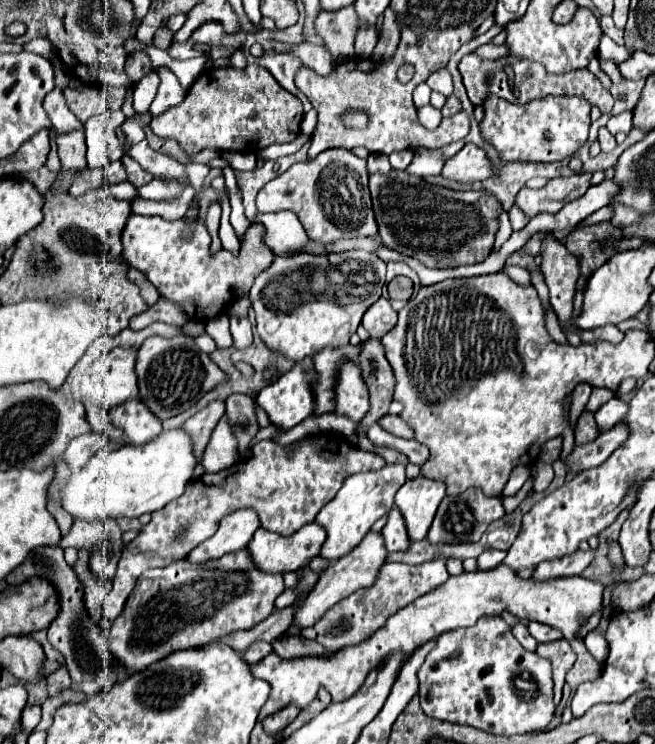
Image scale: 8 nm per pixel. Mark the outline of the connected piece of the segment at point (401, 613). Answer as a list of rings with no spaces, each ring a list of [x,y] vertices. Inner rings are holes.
[[[497,565],[489,571],[473,571],[449,577],[441,587],[421,595],[413,603],[393,613],[383,627],[379,627],[359,645],[343,647],[329,657],[297,657],[295,661],[283,661],[277,653],[271,653],[263,661],[251,665],[251,673],[271,685],[271,695],[259,713],[259,721],[287,705],[297,705],[299,709],[305,709],[315,699],[321,687],[331,693],[333,701],[349,699],[363,685],[371,669],[379,667],[387,655],[411,653],[425,641],[445,631],[469,627],[479,617],[501,615],[501,611],[505,609],[509,609],[519,619],[535,619],[539,623],[559,629],[567,641],[579,639],[581,621],[587,621],[591,615],[603,609],[603,589],[603,583],[585,577],[559,577],[543,583],[533,583],[529,579],[523,581],[505,565]]]

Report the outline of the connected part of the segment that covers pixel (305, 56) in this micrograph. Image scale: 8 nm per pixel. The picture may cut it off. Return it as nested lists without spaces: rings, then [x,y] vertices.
[[[273,40],[276,51],[291,50],[301,61],[305,67],[313,69],[319,75],[329,75],[335,69],[335,61],[331,57],[331,53],[325,47],[317,47],[311,43],[301,43],[301,45],[290,45],[281,41]]]

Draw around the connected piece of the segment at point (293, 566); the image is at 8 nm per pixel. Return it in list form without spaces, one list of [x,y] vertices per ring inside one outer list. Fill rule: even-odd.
[[[309,523],[305,527],[301,527],[297,533],[285,537],[285,535],[279,535],[279,533],[271,533],[263,527],[259,527],[253,535],[253,539],[249,541],[247,545],[247,551],[251,553],[251,559],[255,561],[255,567],[257,569],[263,569],[267,573],[285,573],[285,571],[297,571],[299,567],[307,565],[311,557],[317,557],[319,555],[319,549],[325,541],[327,533],[321,525],[317,523]]]

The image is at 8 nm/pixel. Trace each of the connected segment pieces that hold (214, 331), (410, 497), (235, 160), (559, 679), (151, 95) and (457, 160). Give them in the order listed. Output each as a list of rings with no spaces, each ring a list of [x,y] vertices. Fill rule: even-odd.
[[[220,315],[206,324],[206,333],[215,341],[218,349],[230,348],[233,345],[230,333],[229,316]]]
[[[427,477],[407,479],[397,495],[395,505],[401,513],[405,513],[405,525],[409,533],[409,541],[425,539],[433,515],[445,497],[445,485],[441,481],[431,481]]]
[[[218,151],[219,156],[225,158],[233,169],[254,171],[256,169],[255,153]]]
[[[565,639],[553,641],[553,643],[541,643],[535,651],[539,657],[545,657],[553,665],[553,683],[555,683],[555,705],[561,701],[561,689],[565,683],[565,675],[575,663],[575,653],[571,651],[569,643]]]
[[[155,73],[145,75],[133,89],[133,107],[135,111],[147,111],[157,95],[159,89],[159,77]]]
[[[467,143],[459,153],[445,161],[441,175],[459,183],[485,181],[491,175],[491,163],[485,157],[483,149],[473,143]]]

